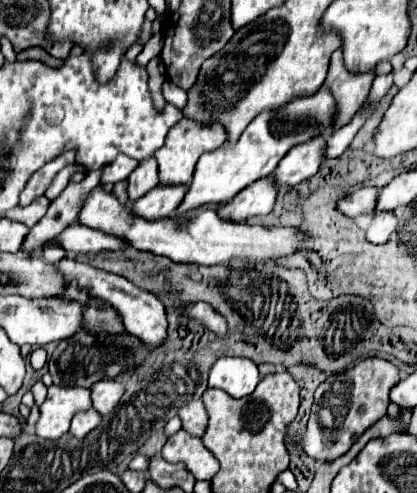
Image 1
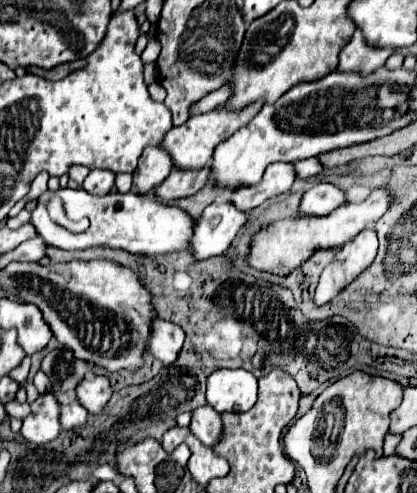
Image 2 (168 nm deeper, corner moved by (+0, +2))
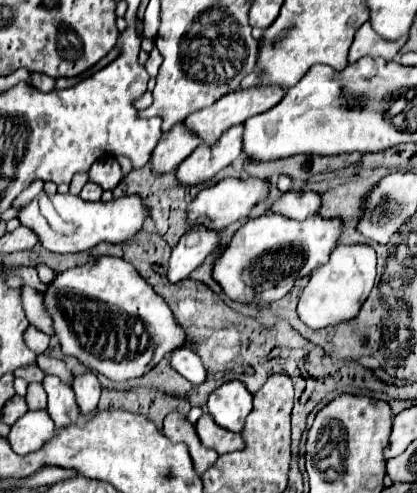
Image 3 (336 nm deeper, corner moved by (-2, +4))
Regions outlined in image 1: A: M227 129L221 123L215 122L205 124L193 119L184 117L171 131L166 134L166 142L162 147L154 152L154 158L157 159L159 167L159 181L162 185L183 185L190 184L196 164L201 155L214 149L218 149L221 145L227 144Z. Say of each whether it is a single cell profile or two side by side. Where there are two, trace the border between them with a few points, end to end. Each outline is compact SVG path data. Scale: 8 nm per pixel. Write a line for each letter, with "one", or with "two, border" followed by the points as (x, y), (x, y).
A: one

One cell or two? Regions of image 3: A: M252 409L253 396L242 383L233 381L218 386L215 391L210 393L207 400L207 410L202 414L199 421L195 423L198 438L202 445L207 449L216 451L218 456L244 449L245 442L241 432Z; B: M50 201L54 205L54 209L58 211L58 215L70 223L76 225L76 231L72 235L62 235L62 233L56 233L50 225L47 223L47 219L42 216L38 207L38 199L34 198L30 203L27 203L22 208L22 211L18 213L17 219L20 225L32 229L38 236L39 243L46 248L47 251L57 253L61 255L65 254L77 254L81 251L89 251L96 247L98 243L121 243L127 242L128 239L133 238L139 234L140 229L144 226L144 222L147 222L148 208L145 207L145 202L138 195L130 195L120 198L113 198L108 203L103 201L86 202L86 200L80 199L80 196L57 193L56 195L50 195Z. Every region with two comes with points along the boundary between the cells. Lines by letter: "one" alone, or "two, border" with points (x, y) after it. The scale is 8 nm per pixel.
A: two, border (206, 410), (220, 426), (240, 434)
B: one

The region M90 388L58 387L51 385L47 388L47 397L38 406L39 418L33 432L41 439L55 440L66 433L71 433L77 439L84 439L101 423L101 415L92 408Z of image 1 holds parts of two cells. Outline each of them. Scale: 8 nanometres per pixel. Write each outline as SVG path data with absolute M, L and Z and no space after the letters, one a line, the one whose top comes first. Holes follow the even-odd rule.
M51 385L47 388L46 400L38 406L39 418L33 432L48 440L69 433L75 413L92 408L90 395L90 388Z
M94 408L78 411L72 418L69 432L79 440L84 439L99 423L101 423L101 415Z

